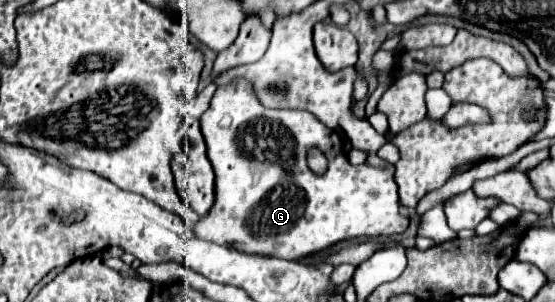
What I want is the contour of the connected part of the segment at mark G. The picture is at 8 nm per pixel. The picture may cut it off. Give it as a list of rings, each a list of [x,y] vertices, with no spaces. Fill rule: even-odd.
[[[235,79],[229,85],[217,87],[209,111],[201,117],[201,131],[207,141],[207,157],[215,171],[215,203],[209,213],[191,227],[199,239],[251,255],[307,259],[345,239],[391,237],[407,229],[407,219],[397,211],[399,199],[397,183],[393,181],[393,165],[351,167],[337,131],[321,125],[317,117],[305,111],[263,107],[247,79]],[[309,147],[319,147],[329,161],[329,169],[321,177],[307,169],[305,153]]]

